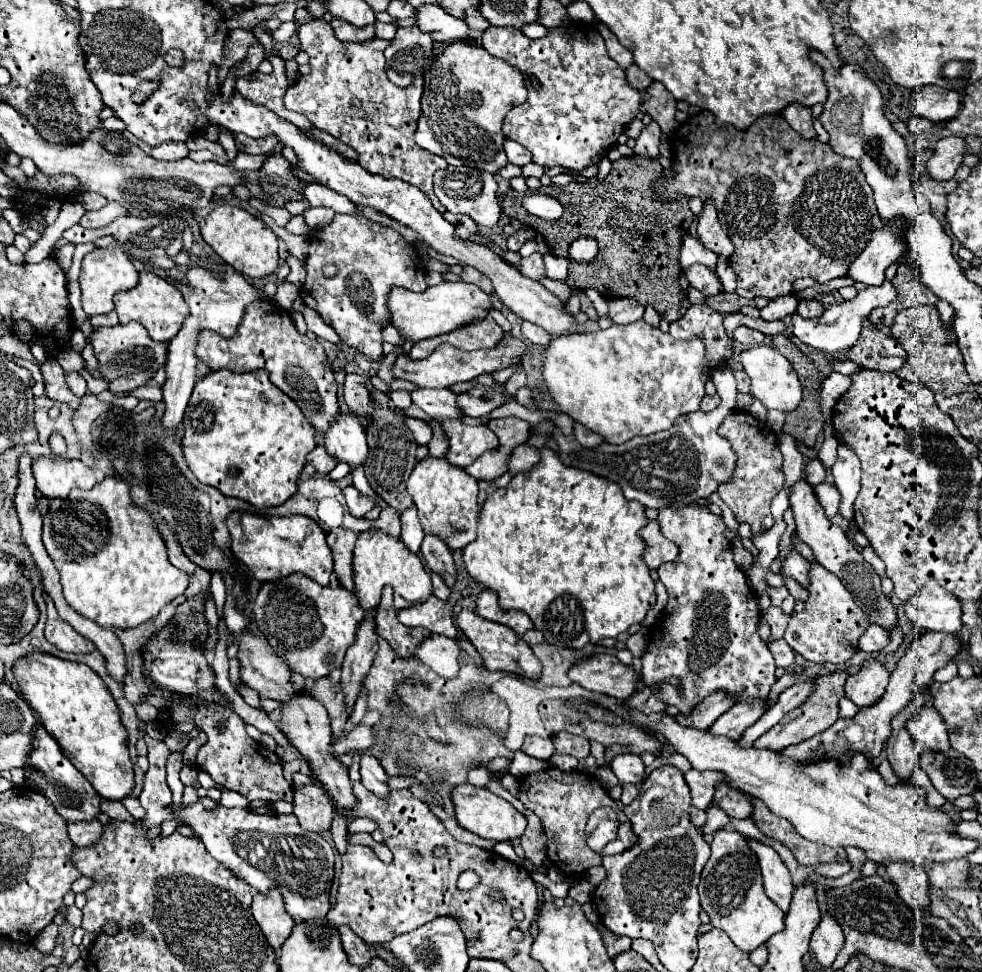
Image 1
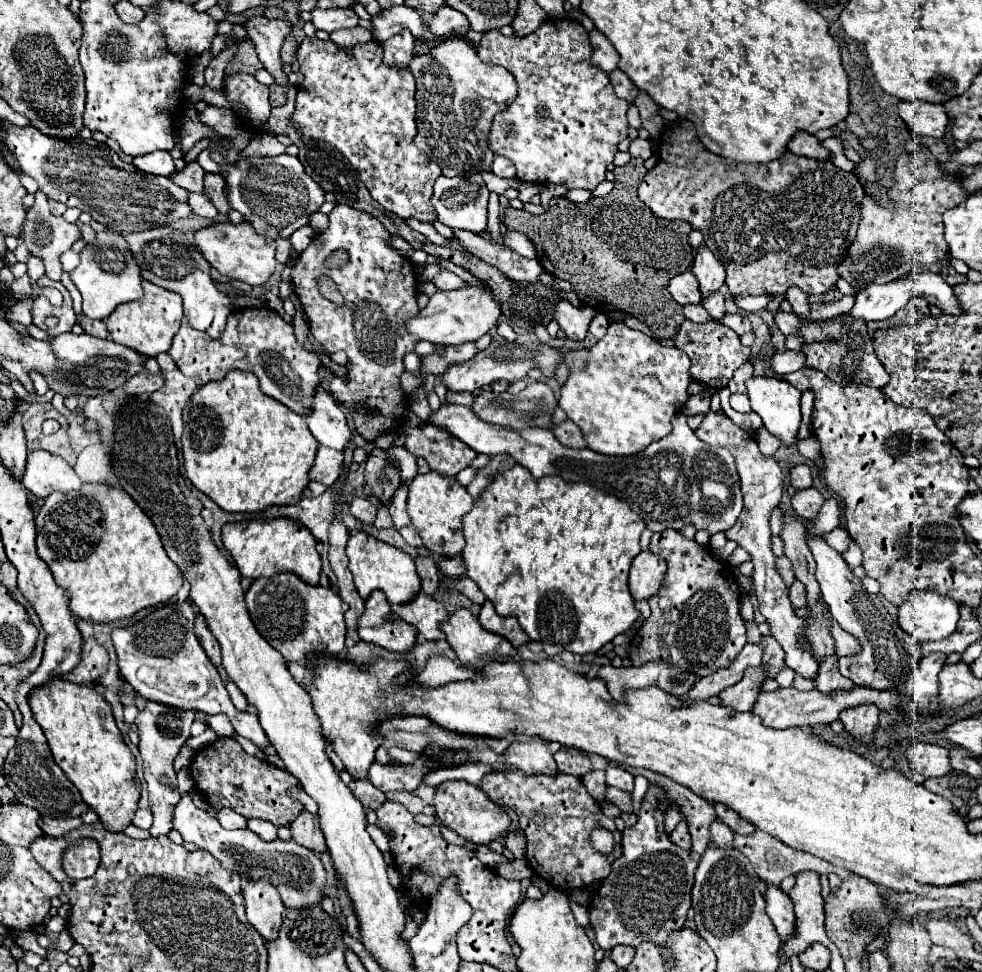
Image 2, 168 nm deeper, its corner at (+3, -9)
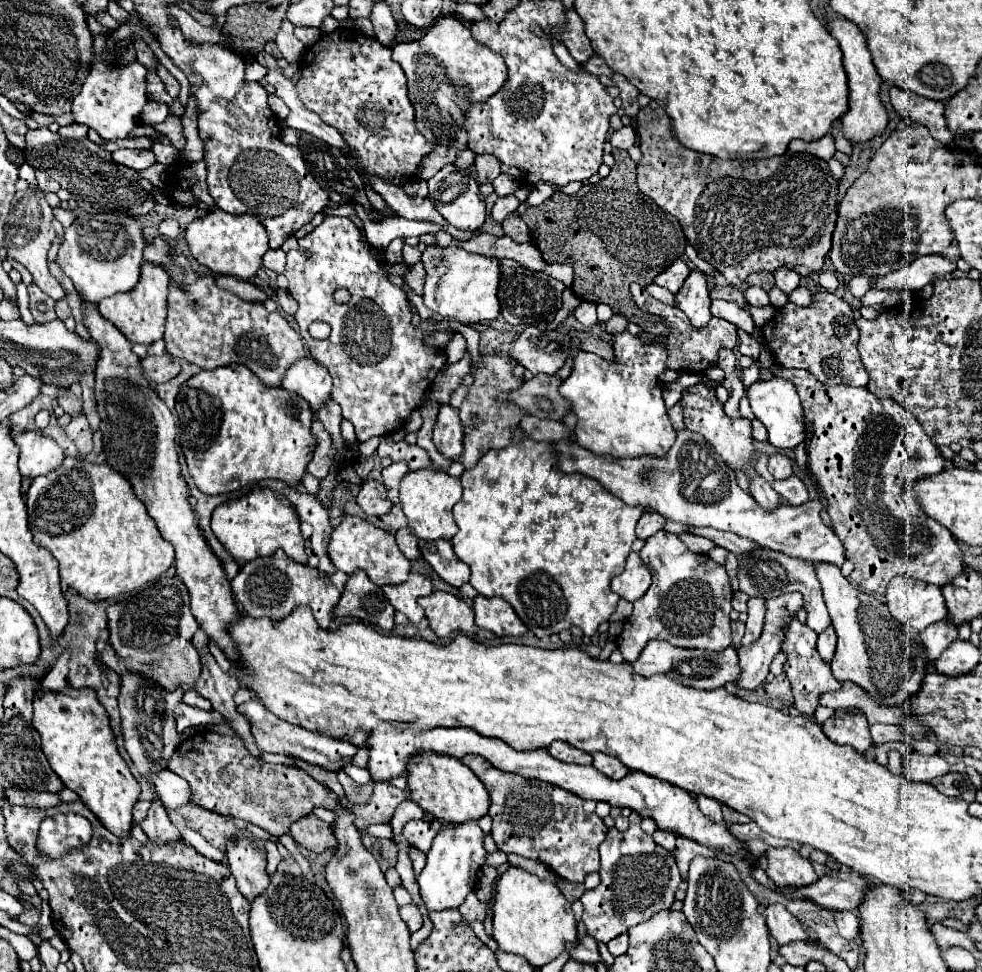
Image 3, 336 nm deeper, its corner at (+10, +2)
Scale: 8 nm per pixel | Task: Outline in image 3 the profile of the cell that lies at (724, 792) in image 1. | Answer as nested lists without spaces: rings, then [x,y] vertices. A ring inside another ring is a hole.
[[[726,805],[722,807],[722,813],[724,813],[724,821],[726,821],[728,825],[730,825],[730,823],[748,823],[748,821],[750,821],[746,815],[742,815],[742,813],[726,807]]]

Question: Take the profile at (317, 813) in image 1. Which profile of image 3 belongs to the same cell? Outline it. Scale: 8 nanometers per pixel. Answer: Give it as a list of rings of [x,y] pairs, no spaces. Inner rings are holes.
[[[304,815],[298,821],[294,821],[290,825],[290,835],[294,837],[296,843],[300,843],[302,847],[306,847],[314,853],[322,853],[326,849],[336,847],[330,825],[320,821],[316,815]]]

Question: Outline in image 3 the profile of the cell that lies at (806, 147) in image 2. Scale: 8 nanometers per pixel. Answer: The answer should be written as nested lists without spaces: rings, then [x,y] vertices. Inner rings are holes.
[[[828,133],[816,141],[802,141],[802,139],[794,139],[790,145],[788,145],[788,151],[804,151],[804,153],[812,153],[820,159],[830,159],[834,155],[834,137]]]

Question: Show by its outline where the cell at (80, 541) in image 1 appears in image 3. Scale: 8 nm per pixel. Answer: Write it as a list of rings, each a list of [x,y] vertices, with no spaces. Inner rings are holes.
[[[66,457],[52,475],[36,477],[26,495],[30,531],[38,547],[48,549],[60,563],[60,579],[88,601],[106,601],[156,581],[174,563],[174,547],[162,539],[144,503],[136,499],[130,483],[108,465]]]

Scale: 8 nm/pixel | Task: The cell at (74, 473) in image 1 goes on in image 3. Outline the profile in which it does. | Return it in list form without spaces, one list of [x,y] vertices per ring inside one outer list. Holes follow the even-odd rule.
[[[40,431],[16,433],[16,435],[14,435],[14,443],[16,443],[18,449],[20,449],[20,473],[22,473],[24,477],[30,477],[30,479],[34,479],[34,477],[38,477],[38,475],[48,475],[48,473],[56,471],[56,469],[62,465],[64,457],[66,457],[64,451],[60,449],[60,445],[58,445],[54,439],[44,437]]]

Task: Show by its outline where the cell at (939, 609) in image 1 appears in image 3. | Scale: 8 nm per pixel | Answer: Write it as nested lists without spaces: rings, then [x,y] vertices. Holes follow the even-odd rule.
[[[906,575],[894,577],[888,583],[886,605],[900,623],[916,631],[924,631],[928,625],[938,623],[948,615],[942,589],[938,585]]]

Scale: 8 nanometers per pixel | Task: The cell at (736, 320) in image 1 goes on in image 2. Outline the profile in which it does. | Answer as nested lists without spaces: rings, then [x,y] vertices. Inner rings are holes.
[[[687,304],[687,306],[683,308],[683,314],[685,314],[685,318],[689,318],[689,320],[693,320],[693,322],[707,322],[707,320],[711,320],[711,316],[707,314],[707,310],[705,310],[701,304],[697,304],[697,306]]]

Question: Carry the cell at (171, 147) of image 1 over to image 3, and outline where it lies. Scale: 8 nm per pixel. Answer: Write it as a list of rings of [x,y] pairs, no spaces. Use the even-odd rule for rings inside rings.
[[[116,149],[112,153],[112,159],[116,159],[116,163],[122,163],[126,167],[132,167],[136,171],[142,171],[150,165],[156,163],[156,155],[152,149],[148,151],[140,151],[140,149]]]

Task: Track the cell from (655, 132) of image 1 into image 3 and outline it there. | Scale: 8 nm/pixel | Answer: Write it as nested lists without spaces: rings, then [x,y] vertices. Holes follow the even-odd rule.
[[[622,127],[620,131],[614,131],[614,135],[610,137],[610,143],[616,149],[630,149],[632,145],[636,145],[636,131],[634,131],[634,127]]]

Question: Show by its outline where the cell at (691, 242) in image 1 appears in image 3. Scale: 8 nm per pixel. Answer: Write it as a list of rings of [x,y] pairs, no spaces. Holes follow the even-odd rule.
[[[714,299],[710,311],[712,311],[714,317],[728,319],[730,323],[734,323],[738,329],[744,329],[746,333],[752,333],[754,327],[756,327],[754,321],[752,321],[752,317],[744,309],[740,309],[736,303],[728,303],[728,301],[722,301],[722,299]]]

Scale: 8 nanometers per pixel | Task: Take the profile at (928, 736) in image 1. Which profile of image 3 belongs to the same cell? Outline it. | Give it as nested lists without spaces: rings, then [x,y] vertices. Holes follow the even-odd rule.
[[[911,751],[904,756],[904,777],[910,781],[932,781],[940,775],[946,775],[948,771],[950,765],[940,753],[922,755],[918,751]]]

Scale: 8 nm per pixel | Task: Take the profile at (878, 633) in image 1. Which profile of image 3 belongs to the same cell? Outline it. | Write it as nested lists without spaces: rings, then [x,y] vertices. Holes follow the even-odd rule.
[[[758,549],[754,553],[748,555],[740,555],[738,557],[740,567],[738,567],[738,579],[740,579],[740,591],[744,591],[750,597],[764,597],[764,599],[772,599],[780,593],[788,593],[788,591],[800,591],[804,597],[804,609],[808,611],[808,619],[806,625],[812,627],[816,633],[826,631],[826,627],[830,627],[832,619],[826,611],[824,599],[822,599],[822,589],[820,583],[814,575],[812,563],[802,561],[802,559],[794,559],[788,557],[784,553],[772,551],[772,549]]]

